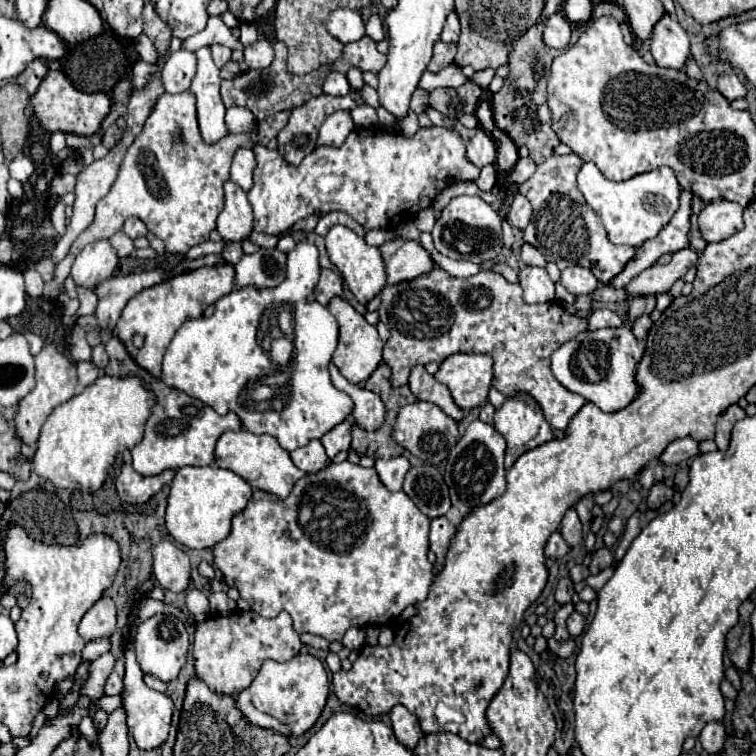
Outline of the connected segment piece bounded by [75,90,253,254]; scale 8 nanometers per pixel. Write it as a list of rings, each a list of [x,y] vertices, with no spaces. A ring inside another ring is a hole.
[[[191,90],[161,94],[141,134],[127,148],[115,184],[109,194],[99,200],[93,224],[77,236],[75,246],[83,248],[89,242],[110,238],[122,230],[129,216],[141,218],[147,228],[167,244],[167,252],[171,254],[187,254],[189,248],[207,242],[225,206],[223,184],[229,180],[233,152],[241,144],[251,146],[253,142],[247,134],[231,134],[215,146],[207,146],[197,128],[195,96]]]

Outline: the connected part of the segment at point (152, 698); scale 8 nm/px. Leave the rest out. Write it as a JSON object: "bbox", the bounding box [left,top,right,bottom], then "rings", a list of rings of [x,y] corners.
{"bbox":[123,598,173,750],"rings":[[[137,598],[131,604],[131,612],[129,612],[129,622],[127,622],[127,648],[125,648],[125,680],[123,680],[123,710],[127,714],[127,728],[131,732],[131,736],[135,738],[137,746],[141,750],[153,750],[159,748],[167,736],[169,736],[169,724],[171,724],[171,714],[173,714],[173,702],[167,694],[161,694],[157,690],[151,690],[145,682],[143,682],[143,672],[137,664],[137,656],[135,656],[135,628],[139,624],[139,608],[143,604],[143,598]]]}

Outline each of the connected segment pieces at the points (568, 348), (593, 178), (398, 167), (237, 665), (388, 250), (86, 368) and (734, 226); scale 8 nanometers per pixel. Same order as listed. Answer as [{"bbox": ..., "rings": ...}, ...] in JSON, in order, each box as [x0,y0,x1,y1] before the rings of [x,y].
[{"bbox":[551,328,645,412],"rings":[[[603,328],[603,330],[587,330],[559,346],[551,356],[553,376],[565,386],[569,392],[583,396],[585,400],[597,404],[603,412],[619,412],[627,408],[639,394],[639,384],[635,380],[635,370],[643,358],[645,346],[633,336],[631,328]]]},{"bbox":[577,162,681,248],"rings":[[[585,162],[577,174],[577,184],[587,204],[599,214],[607,236],[613,244],[629,244],[639,248],[643,242],[655,238],[679,210],[681,188],[673,170],[667,166],[645,174],[637,174],[625,182],[613,182],[607,180],[593,162]]]},{"bbox":[249,126,479,236],"rings":[[[381,126],[353,130],[341,148],[315,148],[299,166],[289,164],[277,150],[269,150],[267,146],[255,146],[257,166],[253,174],[253,188],[249,190],[249,202],[253,206],[255,230],[281,236],[291,230],[295,222],[315,214],[315,212],[333,212],[341,210],[357,220],[365,230],[393,230],[403,220],[413,218],[417,212],[425,210],[433,198],[459,180],[477,180],[479,168],[465,160],[465,146],[461,138],[453,130],[445,128],[421,128],[413,138],[407,138],[399,132],[387,132]]]},{"bbox":[193,610,303,696],"rings":[[[237,610],[231,616],[215,616],[197,624],[193,642],[195,674],[199,674],[199,678],[213,692],[237,696],[253,682],[265,658],[287,662],[295,654],[299,654],[301,646],[303,642],[293,630],[291,616],[287,612],[281,612],[277,618],[263,618],[253,610]]]},{"bbox":[379,238,437,286],"rings":[[[403,238],[389,240],[383,246],[379,246],[379,252],[385,260],[385,270],[389,264],[389,276],[387,276],[389,286],[415,280],[437,268],[431,254],[415,240],[403,240]]]},{"bbox":[77,362,99,386],"rings":[[[79,362],[77,372],[79,372],[79,384],[81,386],[91,386],[99,378],[99,370],[93,362]]]},{"bbox":[699,200,743,244],"rings":[[[715,200],[699,214],[699,232],[707,244],[727,240],[743,228],[743,206],[729,200]]]}]

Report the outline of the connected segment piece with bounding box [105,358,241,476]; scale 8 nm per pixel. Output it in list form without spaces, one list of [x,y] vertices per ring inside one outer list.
[[[109,358],[105,366],[105,374],[117,376],[117,378],[137,376],[143,380],[143,386],[155,394],[155,406],[151,408],[151,416],[145,424],[145,436],[139,444],[131,448],[133,470],[143,476],[157,476],[165,470],[179,470],[183,466],[209,466],[213,462],[213,450],[215,450],[217,438],[227,430],[241,428],[237,414],[229,412],[225,416],[219,416],[207,404],[201,404],[199,400],[163,384],[159,378],[153,378],[147,370],[137,366],[131,358],[125,358],[125,360]]]

